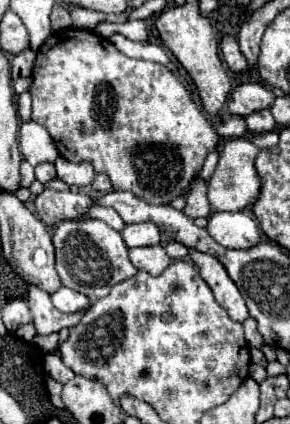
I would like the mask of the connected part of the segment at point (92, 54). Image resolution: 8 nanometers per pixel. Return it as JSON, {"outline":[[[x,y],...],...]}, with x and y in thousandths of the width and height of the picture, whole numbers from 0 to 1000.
{"outline":[[[272,66],[183,75],[128,123],[107,184],[107,278],[176,311],[203,363],[238,382],[307,382],[328,410],[362,406],[383,420],[390,448],[445,448],[507,481],[576,486],[610,462],[631,462],[714,363],[748,349],[755,321],[728,288],[576,156],[445,137],[328,75]]]}

